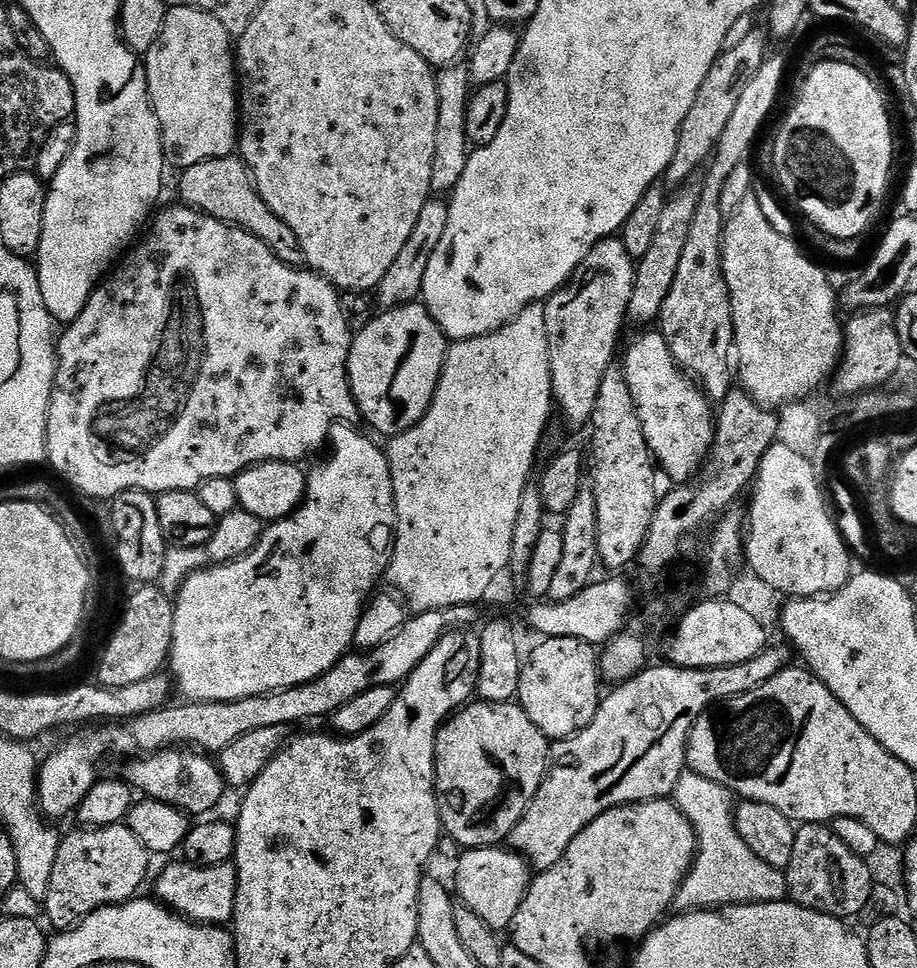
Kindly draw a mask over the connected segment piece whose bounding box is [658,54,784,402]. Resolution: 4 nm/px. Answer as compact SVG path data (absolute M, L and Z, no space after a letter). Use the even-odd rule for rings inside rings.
M772 54L765 59L758 74L750 78L746 90L742 90L734 115L730 122L726 122L726 130L722 130L722 138L710 157L706 168L708 177L702 180L698 210L694 213L694 222L690 222L690 234L686 237L686 247L682 249L682 259L678 261L678 274L674 277L674 286L670 286L670 294L666 294L666 302L662 302L658 331L666 338L666 346L670 346L670 354L677 364L703 388L705 396L712 402L724 400L734 387L733 373L732 376L728 373L728 356L730 360L736 335L722 262L726 223L726 214L720 205L722 186L726 186L734 169L749 159L752 143L760 127L767 122L783 84L784 60Z

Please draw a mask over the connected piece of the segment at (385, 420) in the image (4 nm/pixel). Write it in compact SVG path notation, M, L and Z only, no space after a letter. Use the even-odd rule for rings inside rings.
M420 302L399 304L396 308L381 311L373 315L362 331L353 335L352 349L348 355L348 381L356 411L362 420L364 416L365 422L373 428L373 433L381 432L384 438L391 438L410 430L410 426L422 419L434 398L449 347L448 337Z

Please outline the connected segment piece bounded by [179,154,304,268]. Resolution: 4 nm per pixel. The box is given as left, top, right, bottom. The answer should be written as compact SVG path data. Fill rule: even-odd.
M239 155L223 156L206 162L198 162L198 166L190 166L179 173L180 196L189 208L197 208L210 218L220 220L224 224L233 224L236 228L254 234L284 264L295 268L304 264L302 246L298 246L298 238L294 238L294 230L266 206L262 194L258 194L256 184L252 181L252 174L244 165Z

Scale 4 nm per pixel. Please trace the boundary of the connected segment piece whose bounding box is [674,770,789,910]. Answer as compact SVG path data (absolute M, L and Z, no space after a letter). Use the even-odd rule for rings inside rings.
M686 770L678 778L674 803L692 823L698 849L688 877L680 883L675 903L677 909L719 910L733 904L779 904L789 899L787 875L781 869L762 862L762 858L758 858L758 854L754 854L754 850L750 850L750 846L742 842L742 834L738 834L736 829L733 793L718 782L710 782L710 778L702 778L702 774Z

